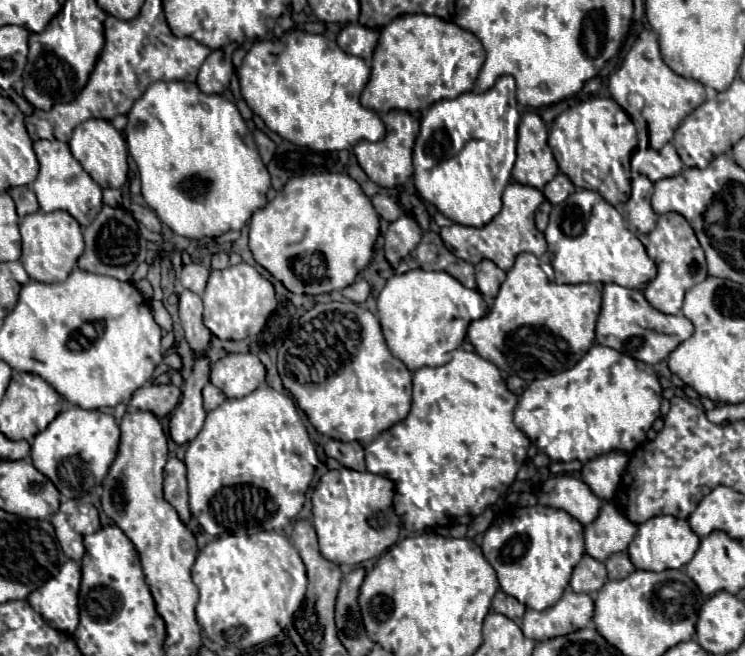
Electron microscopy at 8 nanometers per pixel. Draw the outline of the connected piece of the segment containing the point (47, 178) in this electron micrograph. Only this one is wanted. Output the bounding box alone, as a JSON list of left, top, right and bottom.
[32,141,102,227]

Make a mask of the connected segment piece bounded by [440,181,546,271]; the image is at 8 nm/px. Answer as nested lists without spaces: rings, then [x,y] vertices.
[[[510,181],[508,187],[504,189],[504,197],[502,197],[502,211],[482,229],[474,229],[474,227],[464,227],[464,225],[450,225],[450,227],[442,227],[440,229],[440,237],[444,241],[444,245],[458,257],[464,259],[468,263],[478,263],[482,259],[490,259],[494,261],[500,269],[508,271],[514,265],[514,259],[520,253],[534,253],[536,257],[542,257],[546,253],[546,239],[544,235],[536,229],[534,225],[534,213],[538,209],[538,205],[544,201],[544,195],[528,185],[520,185],[516,181]]]

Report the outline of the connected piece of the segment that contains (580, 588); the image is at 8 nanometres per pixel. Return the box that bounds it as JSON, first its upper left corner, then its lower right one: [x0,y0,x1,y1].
[570,555,606,593]

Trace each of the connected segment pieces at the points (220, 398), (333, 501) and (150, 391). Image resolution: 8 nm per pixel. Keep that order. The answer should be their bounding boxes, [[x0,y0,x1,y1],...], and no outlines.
[[202,383,226,411],[312,467,400,565],[130,383,180,417]]

